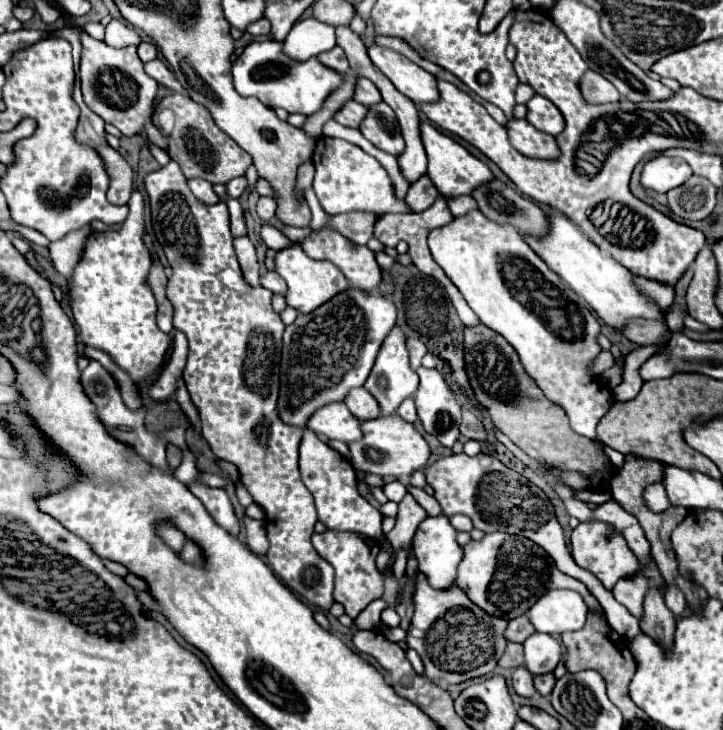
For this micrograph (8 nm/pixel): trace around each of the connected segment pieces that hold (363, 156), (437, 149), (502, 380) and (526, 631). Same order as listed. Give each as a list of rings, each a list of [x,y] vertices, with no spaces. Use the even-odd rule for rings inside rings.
[[[320,136],[314,158],[316,166],[316,178],[314,178],[314,192],[322,204],[322,208],[328,214],[340,214],[340,212],[374,212],[374,216],[384,214],[398,214],[398,212],[412,212],[412,208],[404,202],[404,198],[396,196],[396,188],[388,176],[388,172],[382,168],[374,156],[366,154],[362,148],[338,140],[338,138],[326,138]]]
[[[422,122],[420,132],[422,132],[422,142],[424,142],[424,148],[428,154],[428,174],[434,180],[434,184],[442,196],[446,196],[446,198],[470,196],[474,192],[474,188],[494,180],[494,174],[490,172],[490,168],[484,162],[474,158],[464,146],[460,146],[456,140],[442,134],[440,130],[436,130],[432,124]]]
[[[484,324],[466,328],[464,336],[466,370],[470,376],[470,384],[480,404],[486,406],[496,428],[530,458],[554,464],[560,470],[580,472],[588,478],[590,490],[608,492],[614,466],[610,464],[604,446],[598,440],[586,440],[584,436],[578,436],[570,428],[562,408],[546,400],[546,396],[542,396],[542,390],[530,380],[530,376],[526,376],[516,350],[500,334],[486,328]]]
[[[522,614],[522,616],[518,616],[518,618],[508,622],[508,628],[506,628],[504,636],[506,636],[506,640],[512,640],[512,642],[524,642],[534,630],[536,628],[530,624],[528,616]]]

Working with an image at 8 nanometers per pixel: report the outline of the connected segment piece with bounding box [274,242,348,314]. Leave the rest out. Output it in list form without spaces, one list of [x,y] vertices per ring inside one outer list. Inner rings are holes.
[[[292,242],[288,248],[282,248],[276,252],[274,256],[276,262],[276,272],[286,280],[288,284],[288,292],[286,292],[286,302],[288,306],[308,314],[314,308],[318,308],[320,304],[328,302],[334,294],[342,292],[348,288],[348,280],[342,274],[340,268],[336,268],[332,262],[324,262],[324,260],[314,260],[310,258],[300,242]]]

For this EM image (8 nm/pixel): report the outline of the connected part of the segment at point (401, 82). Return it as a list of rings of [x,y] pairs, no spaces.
[[[380,46],[368,48],[372,62],[390,78],[390,82],[416,104],[438,100],[438,82],[430,72],[410,62],[406,56]]]

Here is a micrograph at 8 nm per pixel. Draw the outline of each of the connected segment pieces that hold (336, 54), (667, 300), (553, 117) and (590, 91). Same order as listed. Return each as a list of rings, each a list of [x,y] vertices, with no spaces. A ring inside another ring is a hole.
[[[334,46],[330,52],[322,52],[322,56],[318,56],[318,60],[324,66],[334,68],[336,72],[342,72],[342,74],[348,72],[348,60],[346,60],[346,54],[342,52],[340,46]]]
[[[636,278],[636,282],[638,282],[638,286],[640,286],[646,294],[654,296],[654,300],[660,304],[662,312],[666,312],[666,310],[670,308],[670,304],[672,304],[672,300],[674,300],[674,288],[664,286],[664,284],[660,284],[660,282],[646,280],[646,278]]]
[[[536,94],[528,104],[528,116],[526,120],[532,122],[538,130],[542,132],[548,132],[552,136],[558,136],[562,130],[564,130],[564,120],[562,120],[562,114],[558,112],[558,108],[546,100],[544,96]]]
[[[588,72],[588,74],[582,78],[580,90],[582,90],[582,96],[584,96],[588,102],[594,102],[594,104],[618,102],[618,100],[620,100],[620,94],[618,94],[618,90],[614,88],[614,84],[610,84],[604,76],[598,76],[598,74],[594,74],[594,72]]]

